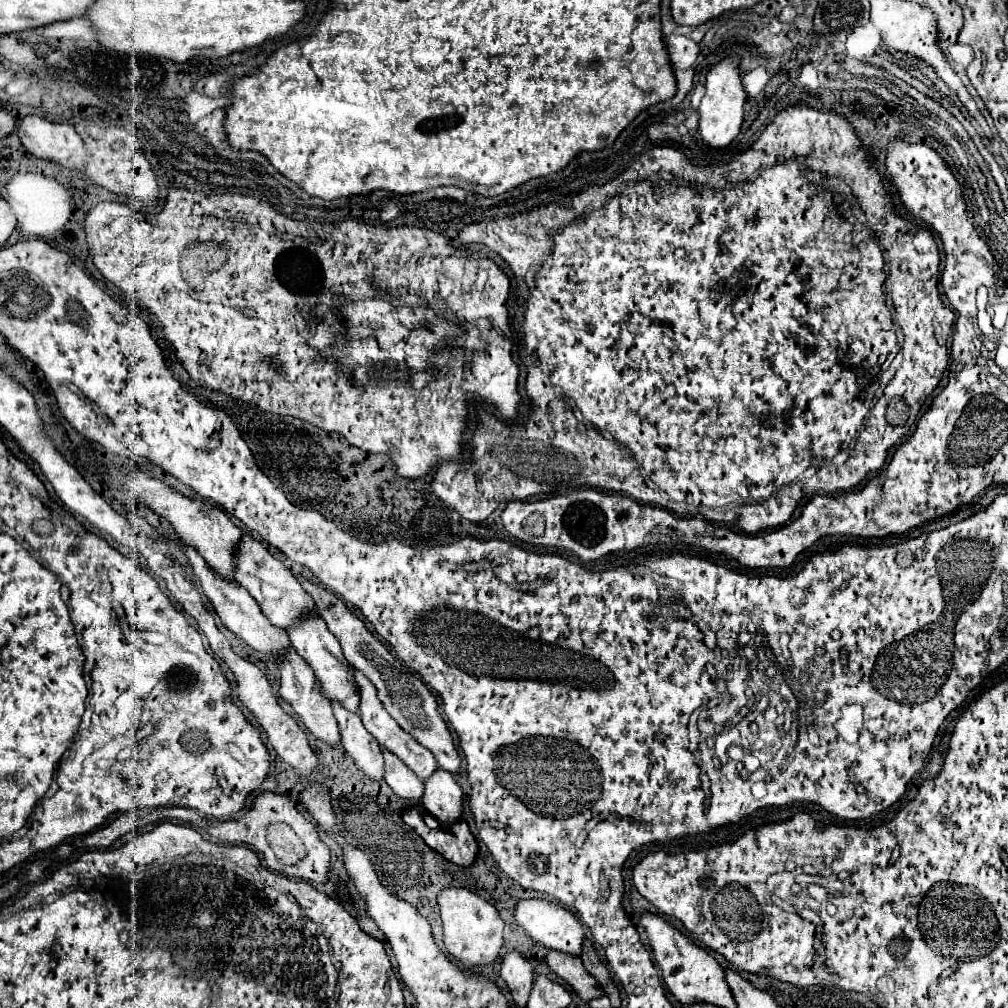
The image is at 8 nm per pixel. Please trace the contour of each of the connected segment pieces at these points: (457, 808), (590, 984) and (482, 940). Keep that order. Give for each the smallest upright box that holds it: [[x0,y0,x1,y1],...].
[[421,770,463,824],[547,950,603,1002],[439,888,503,968]]

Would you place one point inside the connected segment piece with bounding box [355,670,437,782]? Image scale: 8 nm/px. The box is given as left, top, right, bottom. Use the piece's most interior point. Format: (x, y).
(389, 735)

